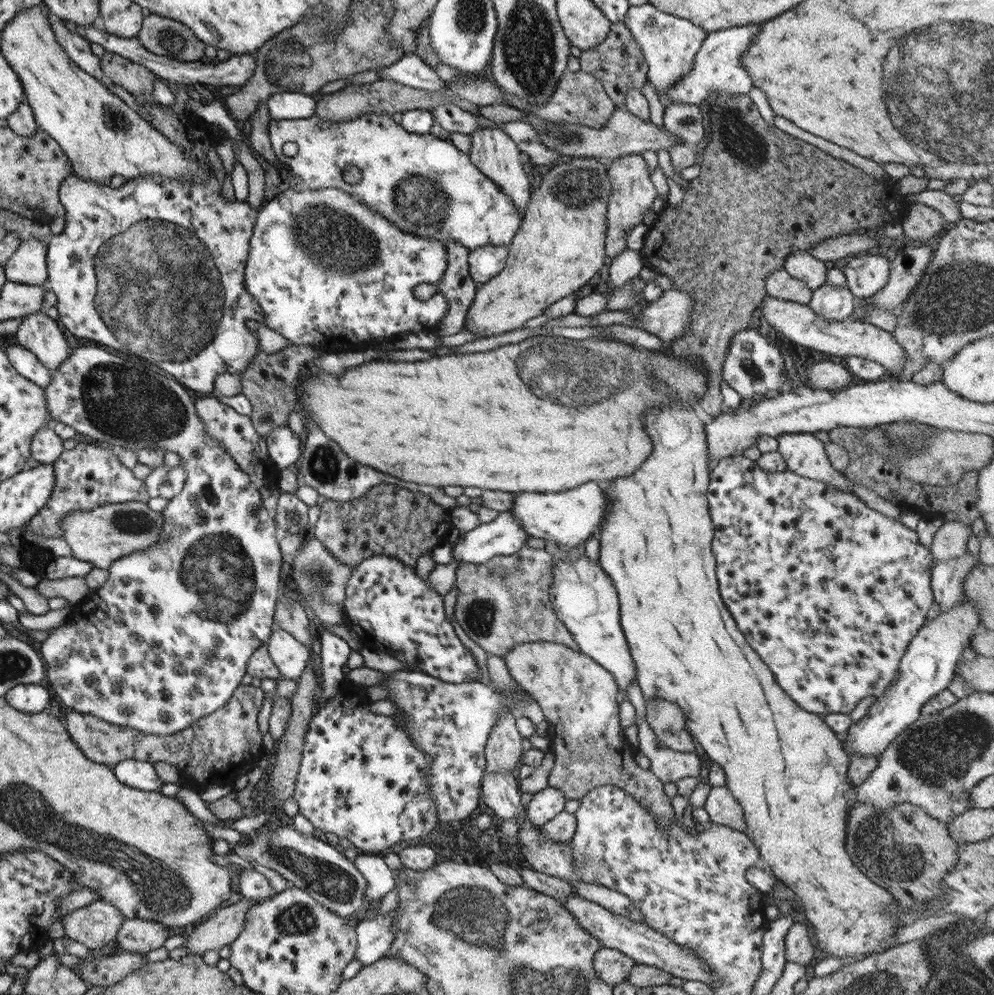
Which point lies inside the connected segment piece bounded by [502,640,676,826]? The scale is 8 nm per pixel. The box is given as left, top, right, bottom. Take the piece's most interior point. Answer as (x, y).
(577, 695)

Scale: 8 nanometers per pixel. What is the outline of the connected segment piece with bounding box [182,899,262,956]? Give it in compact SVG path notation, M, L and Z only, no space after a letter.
M241 899L227 907L223 907L212 915L204 923L193 928L193 931L186 936L185 945L182 948L189 949L190 955L203 956L208 950L220 951L236 941L236 937L244 930L248 911L262 900Z

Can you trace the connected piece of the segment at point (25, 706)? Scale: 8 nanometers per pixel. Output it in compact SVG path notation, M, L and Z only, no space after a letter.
M39 683L14 685L6 691L4 698L13 708L28 714L45 711L51 701L48 689Z

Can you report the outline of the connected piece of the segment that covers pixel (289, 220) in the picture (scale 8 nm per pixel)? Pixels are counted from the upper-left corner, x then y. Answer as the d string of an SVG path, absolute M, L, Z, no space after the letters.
M293 188L285 189L273 199L266 201L257 211L257 219L250 239L250 250L245 266L245 285L248 292L258 301L262 313L266 319L266 326L282 334L292 342L292 345L312 345L323 352L346 352L368 348L368 344L376 344L376 338L389 338L398 340L407 334L417 332L433 332L442 320L447 309L447 302L444 296L436 292L428 300L418 300L414 297L414 288L418 284L438 284L447 267L448 252L446 244L438 242L435 238L427 238L400 230L393 226L385 216L366 208L359 200L351 194L339 188L322 188L310 190L304 188L302 191L295 191Z

